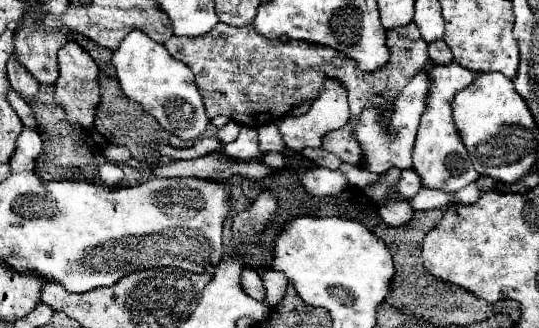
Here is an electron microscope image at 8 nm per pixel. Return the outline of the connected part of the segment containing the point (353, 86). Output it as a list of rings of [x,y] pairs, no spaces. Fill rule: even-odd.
[[[219,23],[215,29],[211,29],[209,33],[201,35],[201,37],[177,37],[177,35],[173,35],[165,43],[165,47],[175,59],[183,61],[195,73],[195,83],[197,83],[197,87],[199,87],[199,91],[205,99],[205,109],[207,109],[207,115],[211,119],[217,117],[217,115],[225,115],[231,121],[235,121],[239,125],[247,125],[247,127],[261,127],[261,125],[273,123],[271,119],[285,117],[291,107],[295,107],[299,103],[313,103],[321,95],[323,83],[327,79],[339,81],[349,93],[351,119],[341,129],[329,131],[323,137],[323,149],[339,155],[341,161],[345,161],[349,165],[363,165],[363,149],[359,147],[359,141],[355,141],[355,125],[357,125],[363,109],[367,109],[367,107],[379,109],[381,111],[381,127],[389,129],[391,103],[397,99],[399,89],[403,89],[409,83],[409,79],[413,75],[417,75],[429,61],[427,41],[419,35],[419,29],[417,29],[415,23],[387,31],[387,47],[389,47],[391,57],[389,57],[387,65],[383,65],[375,71],[369,71],[369,73],[359,71],[359,67],[355,67],[355,61],[347,59],[347,55],[343,55],[341,51],[335,51],[333,47],[323,47],[323,45],[307,43],[307,41],[291,41],[291,43],[269,41],[269,39],[261,37],[253,29],[253,25],[233,27],[233,25],[227,25],[227,23]]]

